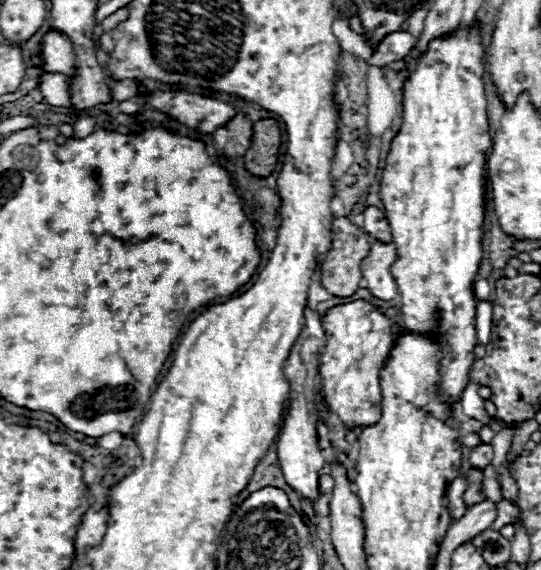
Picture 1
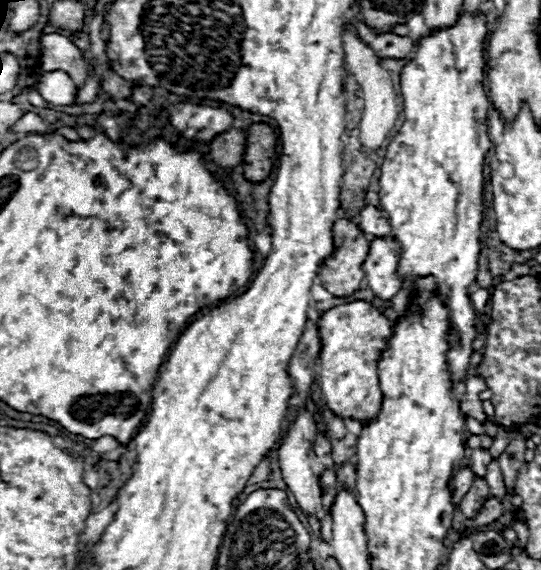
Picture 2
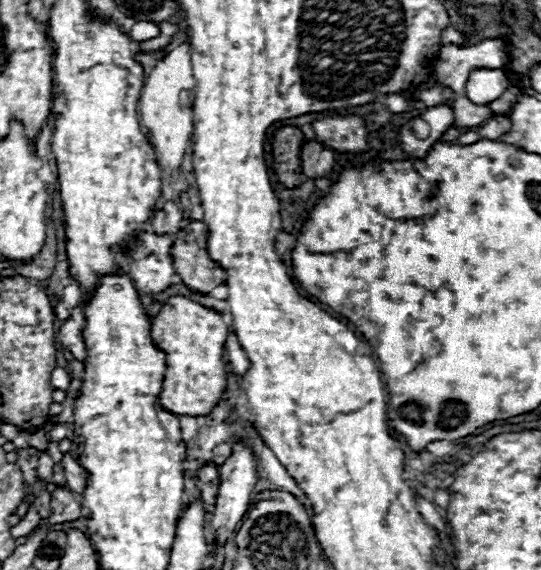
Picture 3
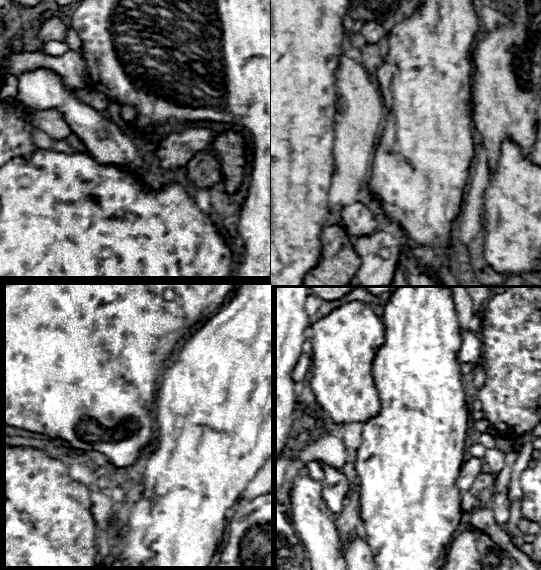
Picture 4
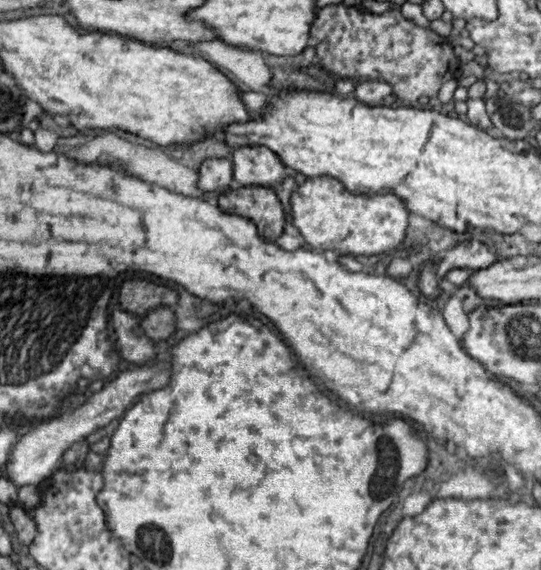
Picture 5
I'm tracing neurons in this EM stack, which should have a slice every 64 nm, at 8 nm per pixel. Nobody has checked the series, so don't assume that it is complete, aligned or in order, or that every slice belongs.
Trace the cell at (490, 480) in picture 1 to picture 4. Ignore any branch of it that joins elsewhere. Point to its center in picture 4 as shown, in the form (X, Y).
(494, 457)

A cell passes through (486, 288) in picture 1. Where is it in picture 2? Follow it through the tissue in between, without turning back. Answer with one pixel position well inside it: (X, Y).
(481, 298)

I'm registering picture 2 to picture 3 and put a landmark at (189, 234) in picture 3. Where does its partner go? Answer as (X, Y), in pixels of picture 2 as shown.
(351, 234)

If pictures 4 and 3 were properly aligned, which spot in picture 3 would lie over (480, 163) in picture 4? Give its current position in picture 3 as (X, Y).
(45, 161)

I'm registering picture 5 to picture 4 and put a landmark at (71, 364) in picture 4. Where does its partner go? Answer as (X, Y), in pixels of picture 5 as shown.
(306, 491)

